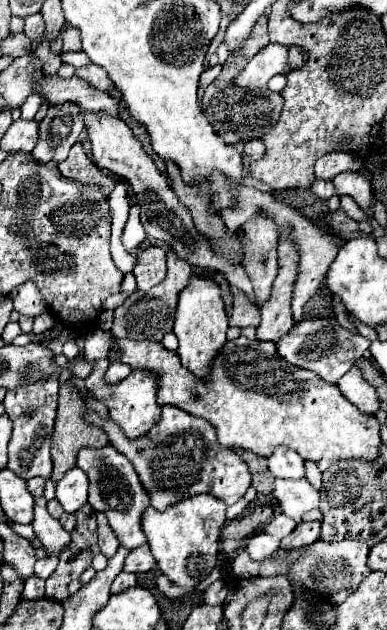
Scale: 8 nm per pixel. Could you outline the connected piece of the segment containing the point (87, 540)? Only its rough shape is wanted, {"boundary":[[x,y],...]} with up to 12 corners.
{"boundary":[[47,510],[73,538],[47,578],[45,596],[63,602],[69,582],[91,566],[97,546],[95,510]]}

